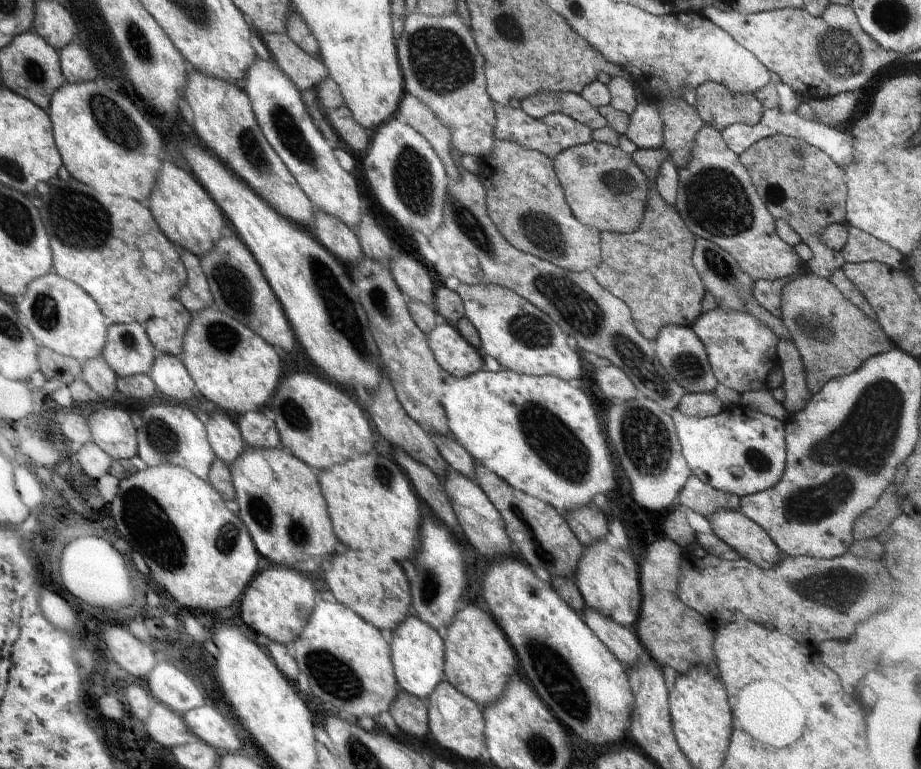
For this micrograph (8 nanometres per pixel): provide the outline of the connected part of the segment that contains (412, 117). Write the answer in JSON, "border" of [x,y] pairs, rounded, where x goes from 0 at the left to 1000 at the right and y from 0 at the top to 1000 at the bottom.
{"border":[[[440,120],[438,124],[432,144],[442,155],[443,163],[465,182],[465,186],[482,212],[486,230],[497,237],[499,234],[499,221],[490,205],[490,177],[486,166],[471,151],[469,143],[465,143],[445,120]]]}

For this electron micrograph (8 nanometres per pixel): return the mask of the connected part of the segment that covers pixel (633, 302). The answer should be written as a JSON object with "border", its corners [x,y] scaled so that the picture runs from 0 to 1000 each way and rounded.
{"border":[[[717,190],[706,195],[691,194],[685,204],[708,242],[697,289],[693,299],[684,304],[653,302],[654,341],[642,355],[656,377],[673,388],[684,401],[691,429],[699,440],[711,442],[719,424],[750,425],[762,406],[767,376],[751,341],[755,304],[747,299],[734,269],[727,268],[712,250],[717,215],[721,208],[729,208],[727,200]]]}

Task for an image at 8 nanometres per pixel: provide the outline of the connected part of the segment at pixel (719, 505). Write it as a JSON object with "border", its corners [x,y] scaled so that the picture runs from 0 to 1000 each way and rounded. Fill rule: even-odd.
{"border":[[[754,615],[745,624],[745,629],[738,637],[735,649],[735,657],[750,661],[764,674],[771,674],[780,663],[801,664],[803,661],[802,645],[788,642],[769,632],[761,623],[756,622]]]}

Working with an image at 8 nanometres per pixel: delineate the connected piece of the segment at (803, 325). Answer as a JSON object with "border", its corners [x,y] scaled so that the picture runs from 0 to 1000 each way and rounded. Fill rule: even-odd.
{"border":[[[879,354],[851,369],[848,397],[848,415],[870,463],[879,512],[888,512],[900,494],[925,486],[946,463],[972,451],[952,416],[917,388],[906,368]]]}

